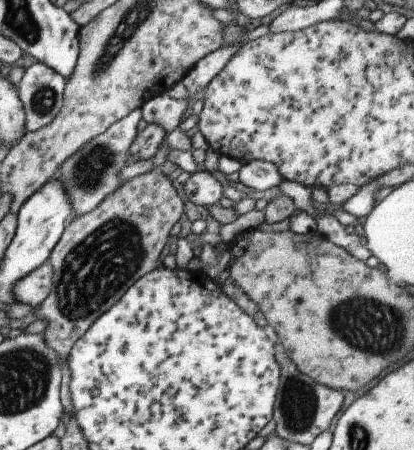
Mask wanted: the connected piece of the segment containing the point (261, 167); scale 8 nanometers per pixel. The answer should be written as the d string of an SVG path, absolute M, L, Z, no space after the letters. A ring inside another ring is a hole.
M264 160L247 161L241 165L237 174L241 184L253 190L275 188L283 182L279 170Z

